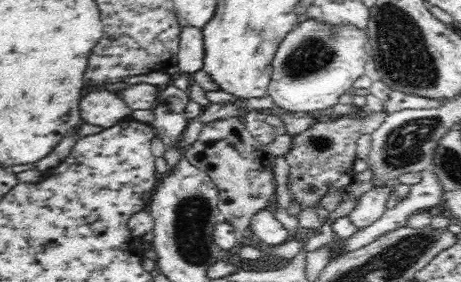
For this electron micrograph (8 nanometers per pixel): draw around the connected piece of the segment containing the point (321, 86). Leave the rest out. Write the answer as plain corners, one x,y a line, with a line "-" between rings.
306,19
304,22
298,23
276,49
267,94
272,97
276,107
290,113
325,110
338,104
338,98
346,92
351,92
352,84
366,72
366,62
368,62
364,49
366,42
368,42
367,31
358,29
350,23
335,27
332,27
330,23
316,21
316,19

